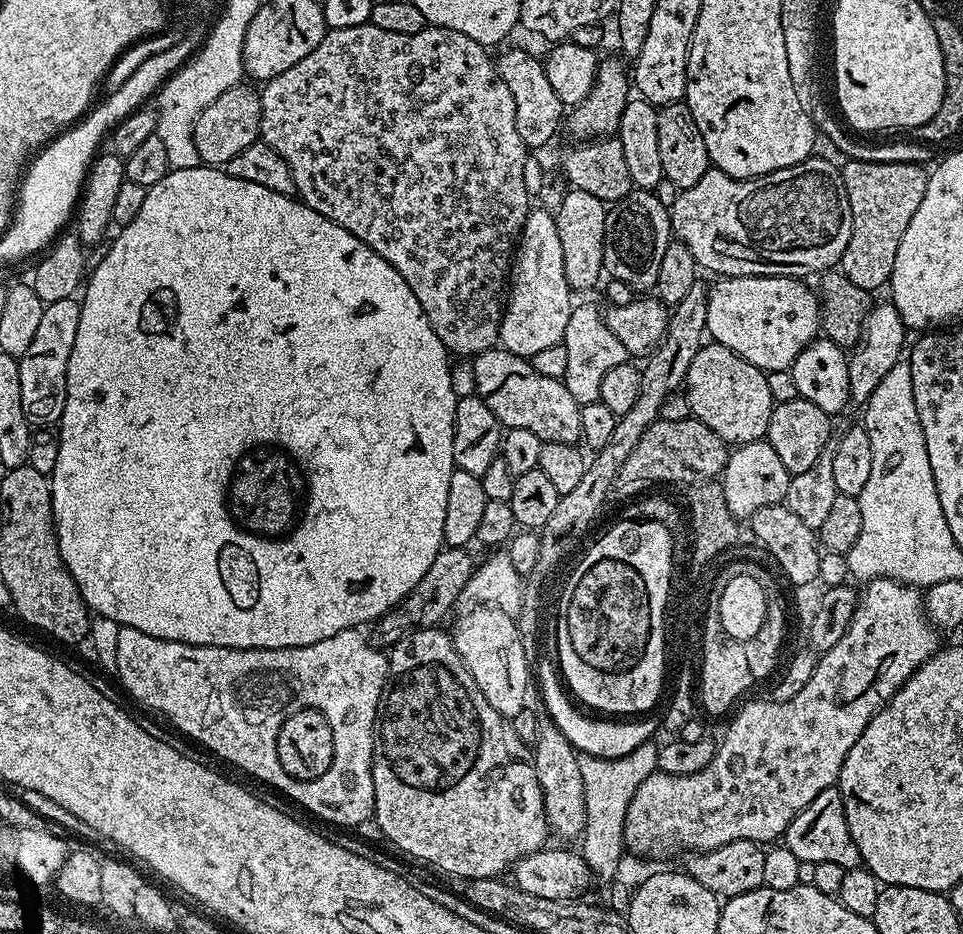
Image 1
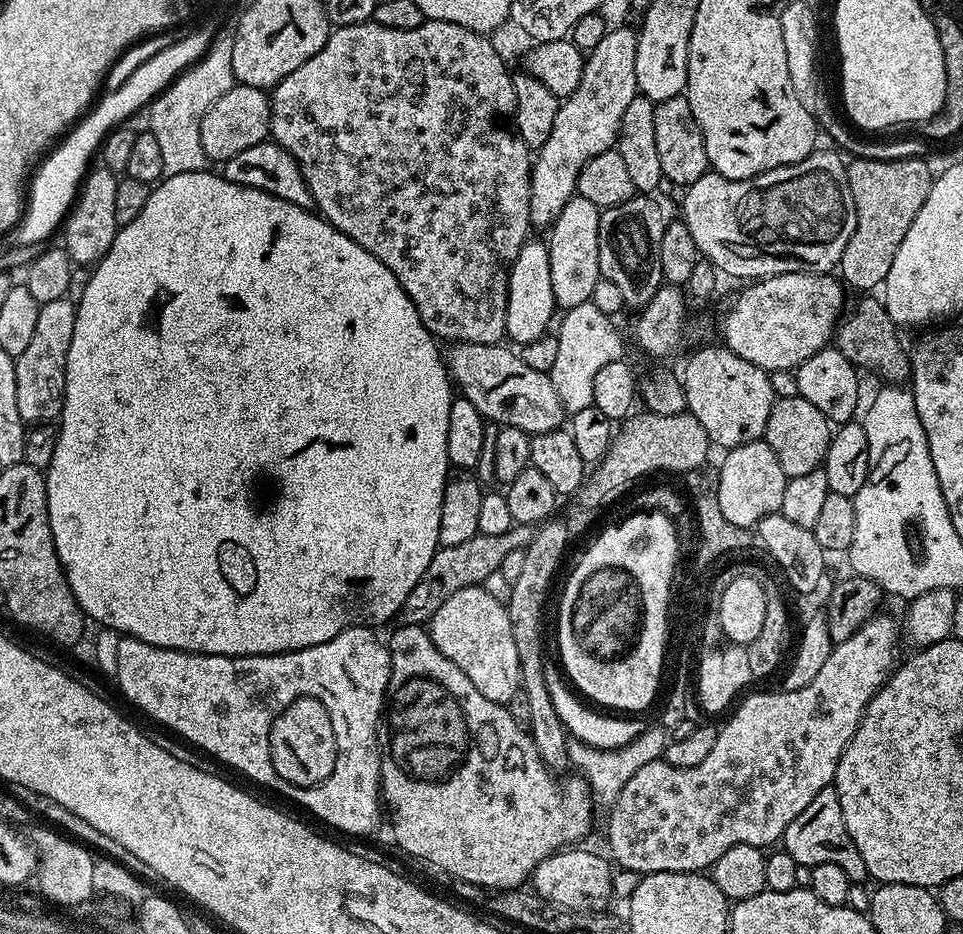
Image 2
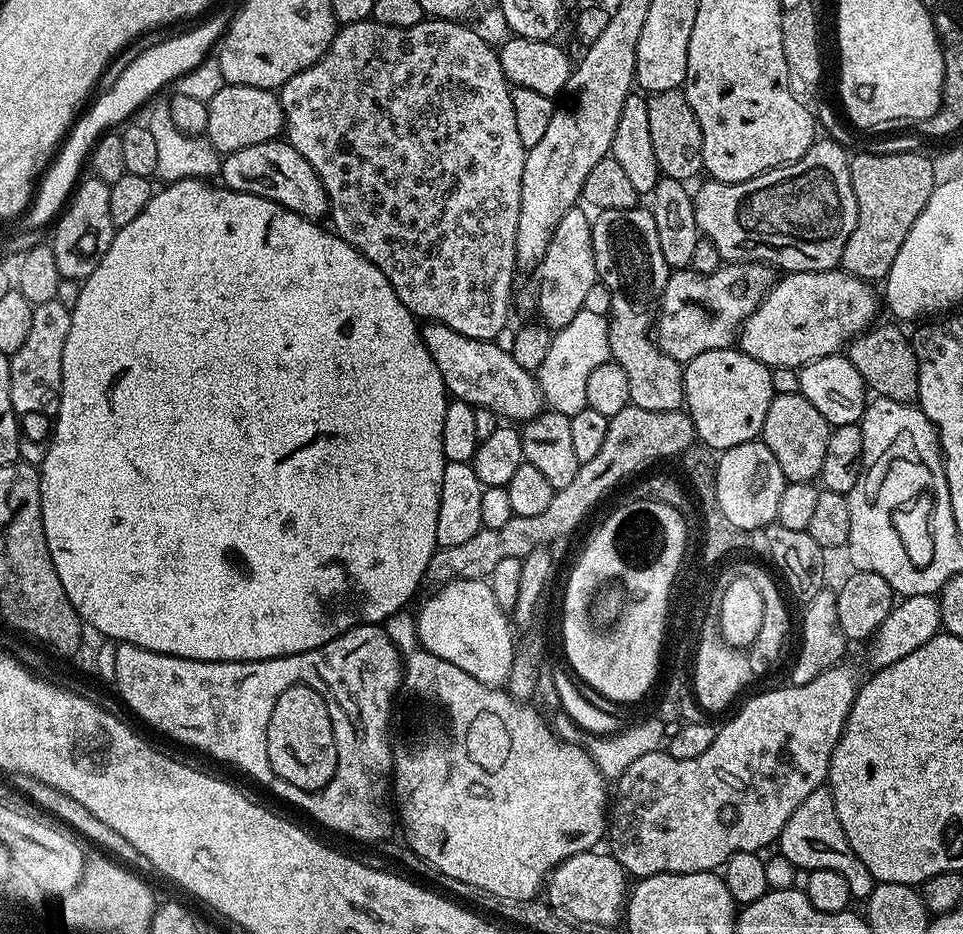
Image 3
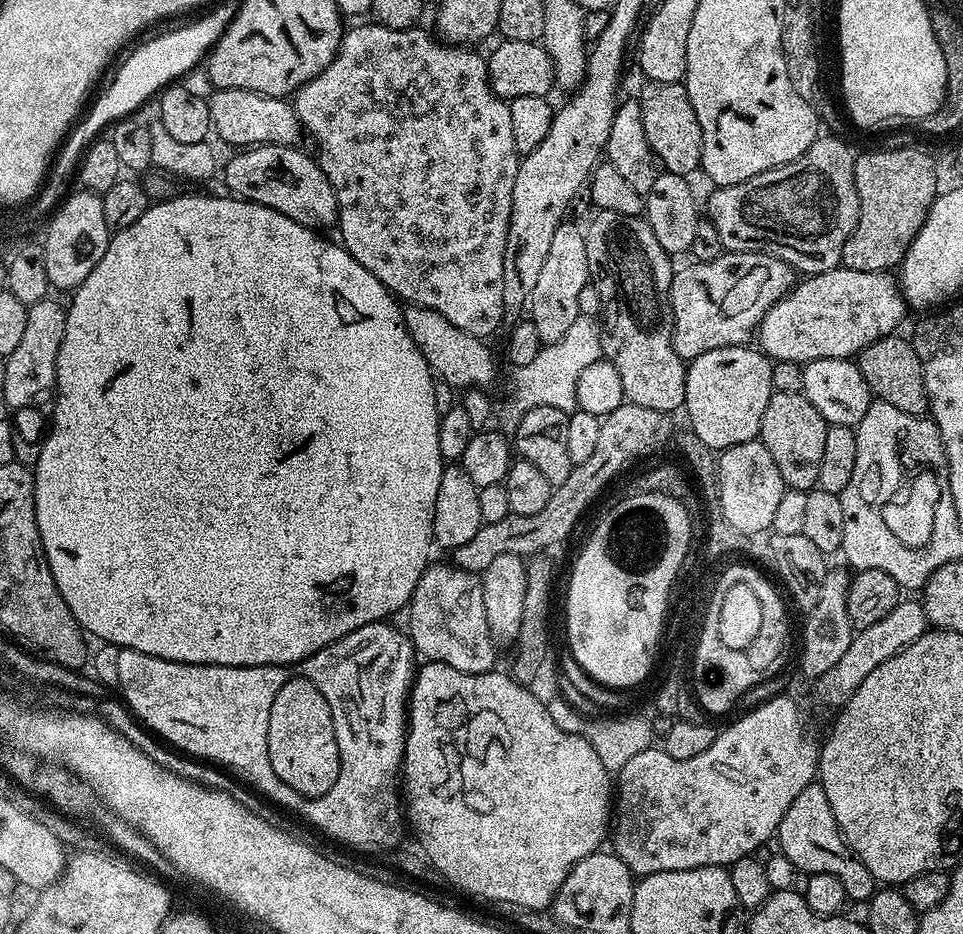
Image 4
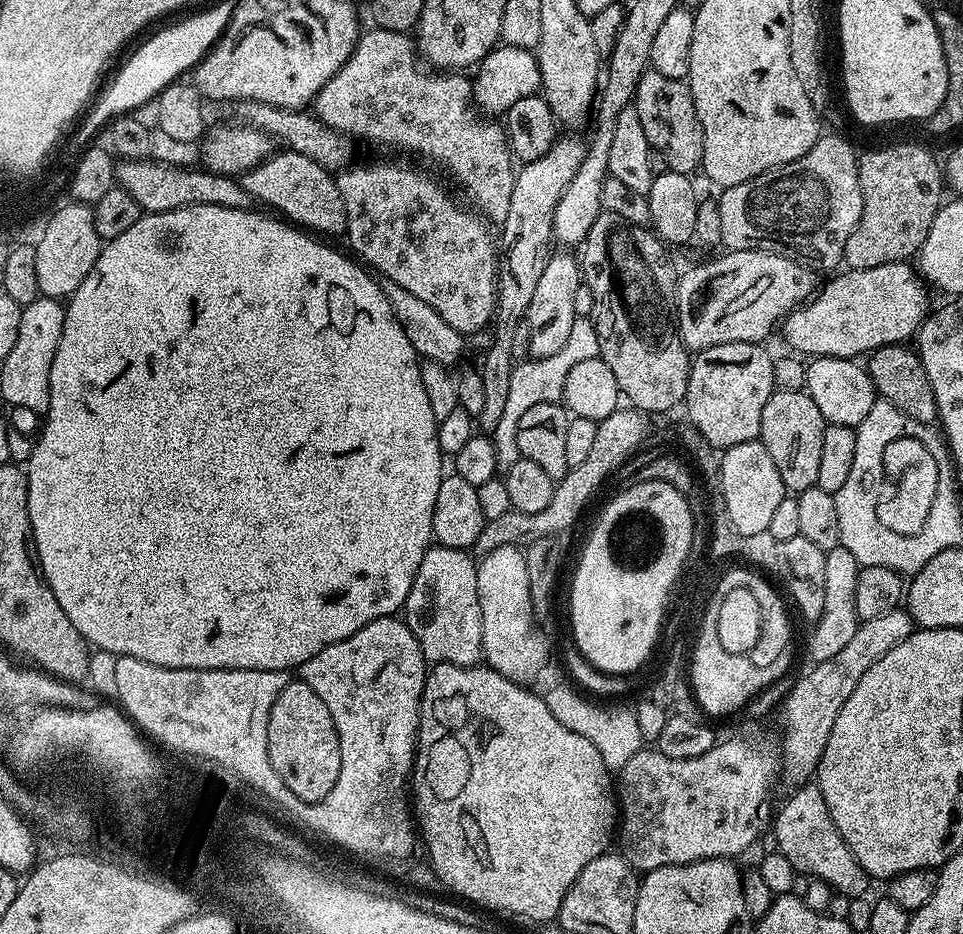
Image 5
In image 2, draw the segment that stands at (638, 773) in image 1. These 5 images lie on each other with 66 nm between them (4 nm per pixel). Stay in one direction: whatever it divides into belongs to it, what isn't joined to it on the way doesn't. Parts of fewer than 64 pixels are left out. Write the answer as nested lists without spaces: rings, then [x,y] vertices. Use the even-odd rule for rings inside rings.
[[[648,726],[629,744],[621,748],[595,748],[582,742],[577,736],[569,735],[566,750],[569,765],[583,776],[593,797],[599,803],[601,800],[604,806],[611,806],[618,798],[618,794],[622,794],[622,788],[626,786],[626,782],[630,782],[630,778],[634,778],[637,770],[642,770],[642,766],[646,766],[646,762],[654,762],[663,757],[668,742],[668,732],[664,728]]]

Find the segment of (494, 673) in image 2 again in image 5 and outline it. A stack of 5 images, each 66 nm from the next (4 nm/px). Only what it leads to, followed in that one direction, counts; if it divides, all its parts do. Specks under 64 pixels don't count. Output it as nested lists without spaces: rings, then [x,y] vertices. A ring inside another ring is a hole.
[[[433,543],[414,574],[414,586],[402,609],[402,619],[418,638],[425,661],[470,668],[481,663],[482,610],[478,602],[477,561],[462,548]]]

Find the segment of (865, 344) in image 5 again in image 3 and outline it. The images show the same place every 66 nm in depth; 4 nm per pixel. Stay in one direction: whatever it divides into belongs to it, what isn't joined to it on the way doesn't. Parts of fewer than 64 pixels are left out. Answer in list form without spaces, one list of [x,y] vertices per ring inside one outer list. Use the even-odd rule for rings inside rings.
[[[833,270],[831,272],[790,272],[780,277],[773,283],[772,288],[768,293],[765,294],[764,300],[756,309],[754,314],[750,314],[750,318],[744,324],[744,327],[740,329],[738,333],[738,347],[740,351],[745,352],[750,358],[754,358],[758,362],[762,362],[767,368],[794,368],[801,369],[805,364],[814,362],[818,358],[826,358],[827,356],[835,356],[845,346],[852,343],[855,336],[859,336],[861,332],[868,331],[869,328],[873,327],[874,321],[877,319],[876,316],[876,300],[878,304],[878,292],[876,292],[871,283],[866,280],[860,280],[857,276],[852,276],[843,270]]]

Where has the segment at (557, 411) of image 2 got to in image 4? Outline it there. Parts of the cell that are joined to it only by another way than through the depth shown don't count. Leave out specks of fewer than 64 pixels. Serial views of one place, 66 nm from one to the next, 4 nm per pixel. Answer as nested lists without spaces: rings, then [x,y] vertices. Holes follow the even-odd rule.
[[[409,303],[403,309],[403,314],[406,330],[410,334],[410,338],[414,338],[414,346],[418,346],[418,350],[422,350],[422,358],[426,358],[426,362],[432,367],[433,373],[443,383],[445,380],[450,387],[460,388],[459,390],[469,388],[491,389],[491,384],[496,380],[496,360],[492,357],[491,350],[484,345],[487,343],[481,337],[466,334],[466,330],[458,330],[458,326],[454,326],[454,322],[446,322],[446,318],[442,318],[442,314],[438,314],[421,304]]]

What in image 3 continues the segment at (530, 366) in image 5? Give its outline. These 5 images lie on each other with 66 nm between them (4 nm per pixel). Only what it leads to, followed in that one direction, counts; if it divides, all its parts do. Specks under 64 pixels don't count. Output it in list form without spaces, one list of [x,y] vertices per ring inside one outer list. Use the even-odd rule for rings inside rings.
[[[586,310],[580,311],[574,316],[573,321],[553,335],[544,362],[536,371],[545,403],[560,414],[578,414],[579,410],[587,407],[586,385],[591,371],[610,359],[607,317]]]

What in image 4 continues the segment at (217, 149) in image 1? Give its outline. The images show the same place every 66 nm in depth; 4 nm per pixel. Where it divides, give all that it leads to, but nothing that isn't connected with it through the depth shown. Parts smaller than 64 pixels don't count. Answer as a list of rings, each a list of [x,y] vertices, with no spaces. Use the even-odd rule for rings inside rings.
[[[217,88],[207,97],[208,116],[212,119],[212,128],[220,140],[228,144],[237,144],[237,149],[243,150],[257,144],[291,144],[299,145],[302,137],[300,119],[296,116],[296,109],[287,99],[278,96],[263,96],[250,90],[230,90],[229,88]]]

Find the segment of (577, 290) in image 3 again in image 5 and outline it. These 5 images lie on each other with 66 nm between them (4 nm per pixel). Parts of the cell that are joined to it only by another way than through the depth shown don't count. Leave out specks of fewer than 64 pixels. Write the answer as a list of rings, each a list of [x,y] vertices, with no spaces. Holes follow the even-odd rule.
[[[568,250],[549,255],[546,270],[542,270],[542,278],[538,278],[538,287],[534,289],[534,298],[528,307],[526,321],[529,326],[529,353],[533,357],[558,354],[558,350],[566,345],[570,330],[577,318],[574,310],[574,290],[582,282],[582,269],[579,259]]]

